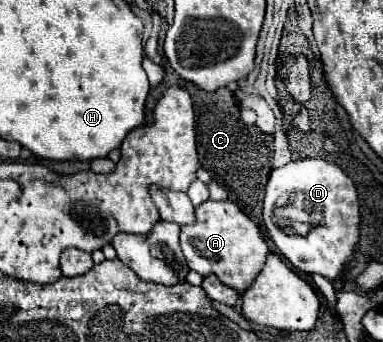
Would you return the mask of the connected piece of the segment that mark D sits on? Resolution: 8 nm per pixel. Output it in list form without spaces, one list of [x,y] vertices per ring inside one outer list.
[[[305,158],[289,162],[271,172],[271,178],[267,182],[267,196],[263,202],[263,224],[279,254],[285,260],[289,260],[293,268],[297,268],[303,274],[321,274],[323,278],[337,282],[345,266],[351,262],[355,254],[355,244],[359,242],[361,216],[357,188],[353,180],[337,164],[329,160]]]

